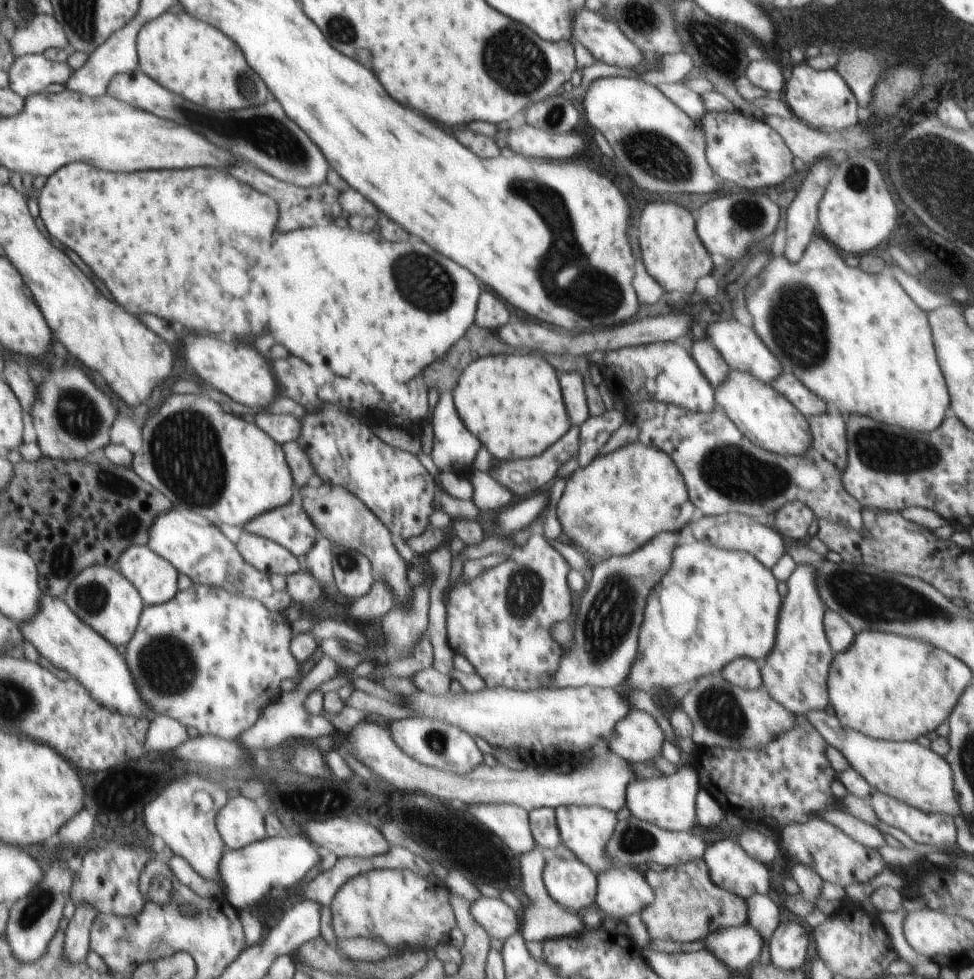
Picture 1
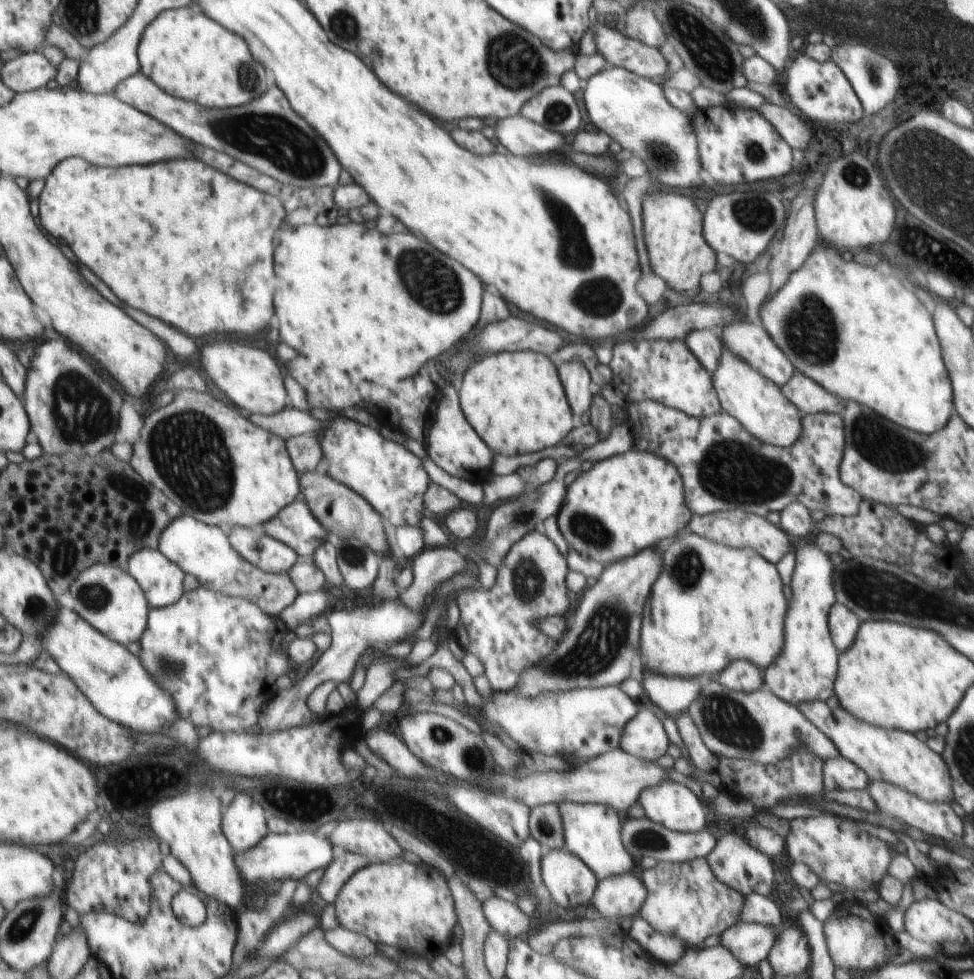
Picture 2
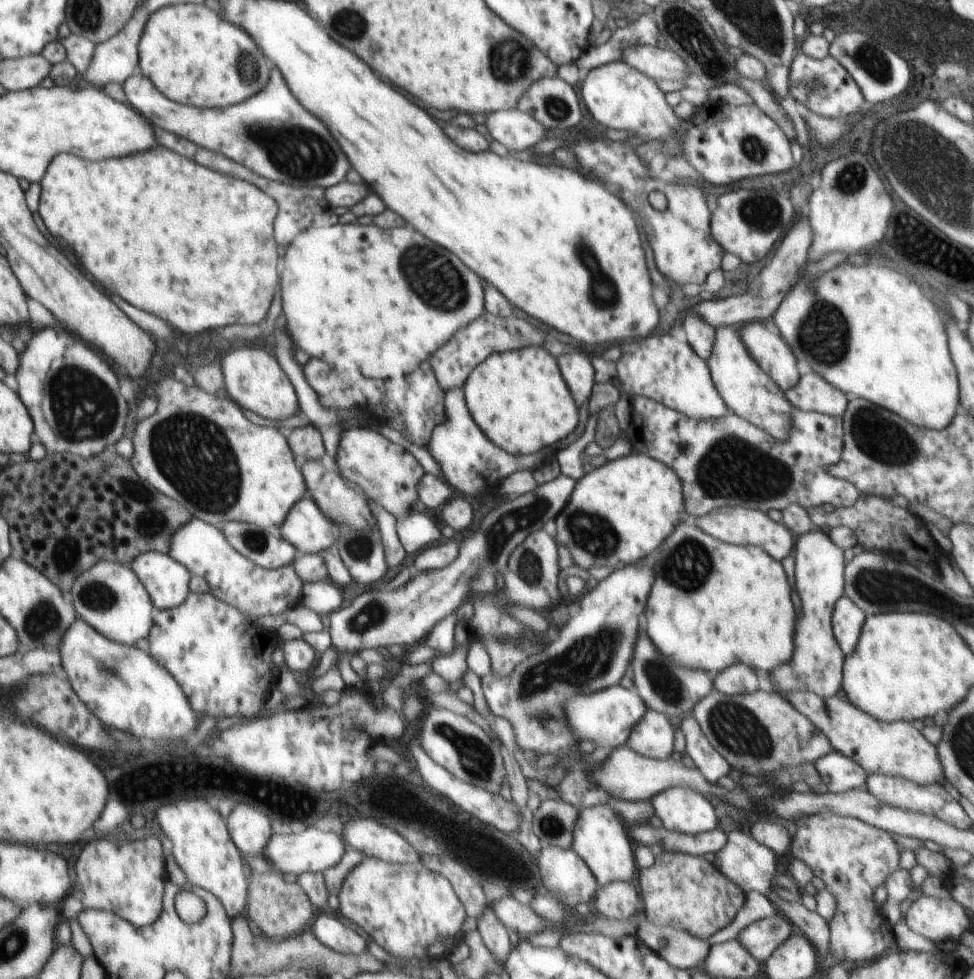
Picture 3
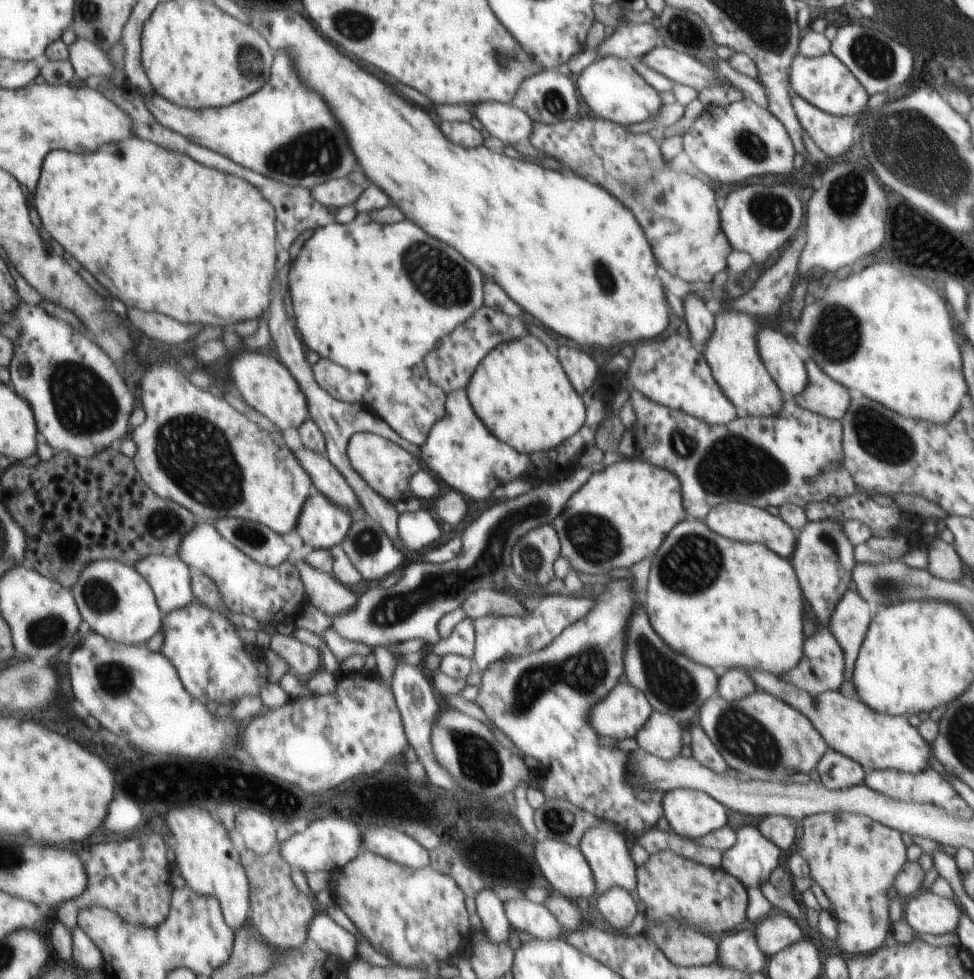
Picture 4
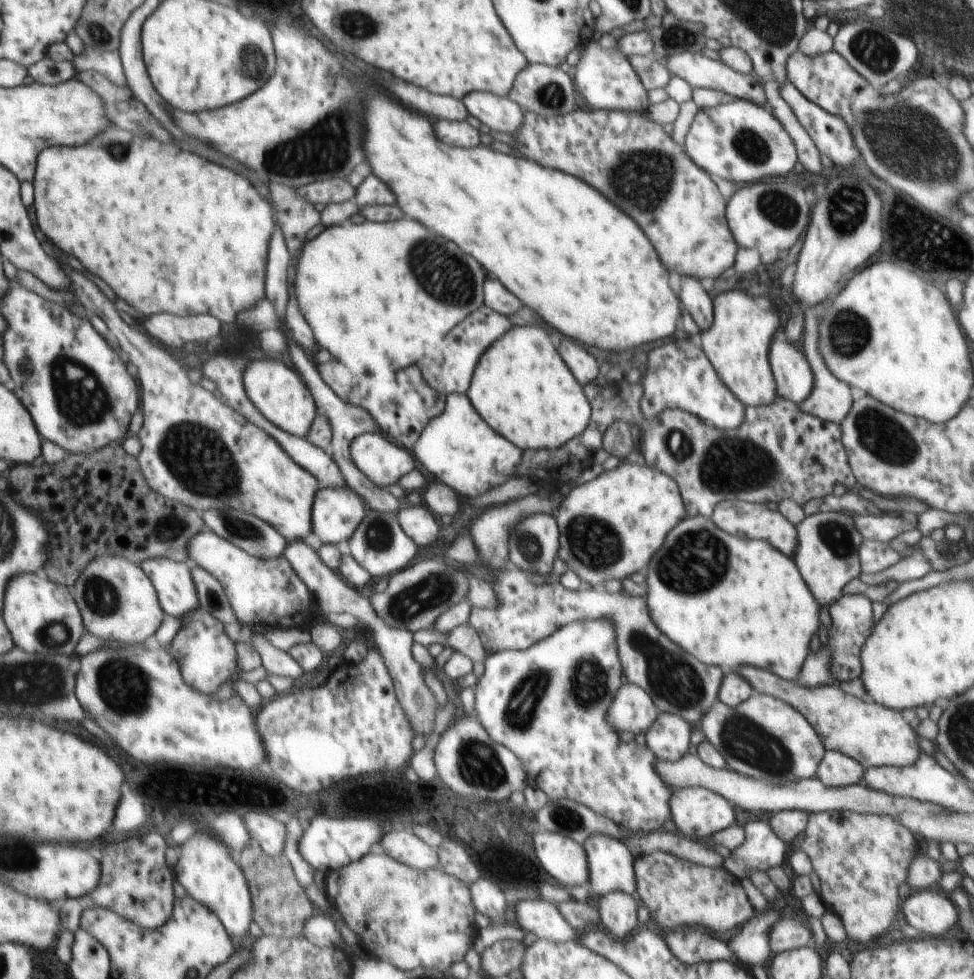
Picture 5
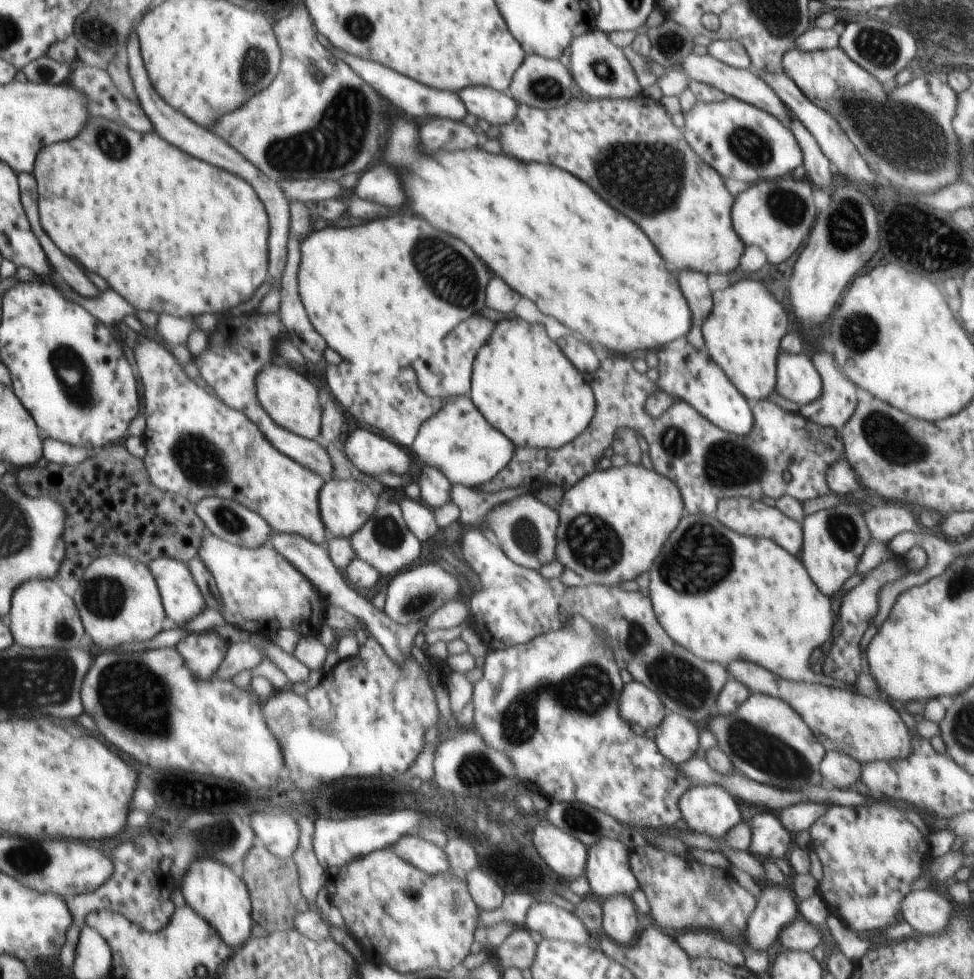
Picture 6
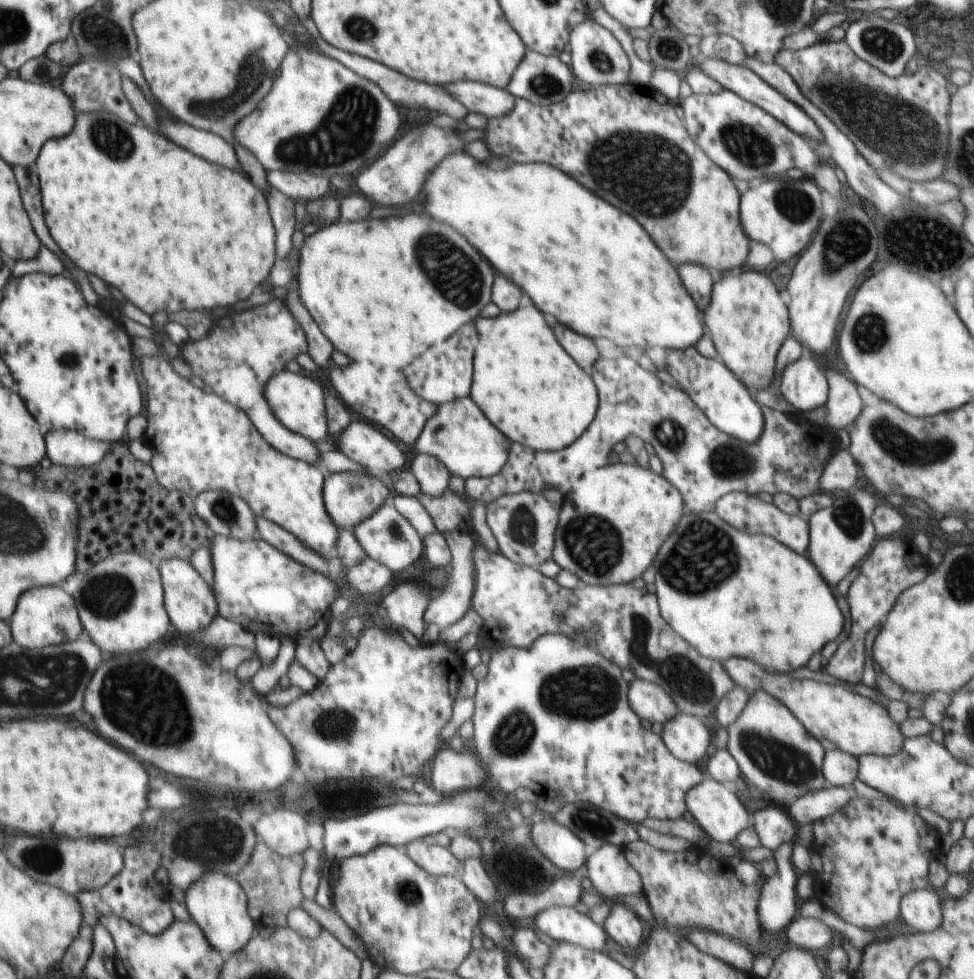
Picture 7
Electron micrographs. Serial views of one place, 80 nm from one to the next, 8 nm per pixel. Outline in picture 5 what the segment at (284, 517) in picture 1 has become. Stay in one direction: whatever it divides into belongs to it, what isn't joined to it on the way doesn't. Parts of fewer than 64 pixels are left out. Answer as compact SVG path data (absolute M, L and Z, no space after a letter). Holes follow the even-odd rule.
M348 486L319 488L311 510L313 533L323 544L346 544L366 511L365 502Z

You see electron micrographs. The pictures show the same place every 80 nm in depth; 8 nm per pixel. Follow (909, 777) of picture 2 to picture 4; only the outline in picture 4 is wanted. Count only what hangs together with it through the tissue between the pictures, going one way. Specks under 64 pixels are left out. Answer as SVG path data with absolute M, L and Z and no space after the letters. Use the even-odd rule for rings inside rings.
M760 672L747 673L757 689L772 694L774 698L786 702L802 715L806 715L813 726L821 732L829 749L848 756L860 764L865 773L870 770L893 769L898 772L918 774L928 768L932 746L920 736L918 729L910 725L907 716L880 714L880 712L868 708L860 700L846 698L840 690L810 695L774 674L768 672L764 674Z

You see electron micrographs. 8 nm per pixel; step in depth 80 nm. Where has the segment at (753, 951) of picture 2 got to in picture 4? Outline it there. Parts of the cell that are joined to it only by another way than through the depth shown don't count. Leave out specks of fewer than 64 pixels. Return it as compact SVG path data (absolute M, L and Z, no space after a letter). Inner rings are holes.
M782 912L772 914L768 918L764 918L756 930L756 940L758 940L758 948L767 956L774 956L780 950L806 939L806 934L796 920L790 918Z

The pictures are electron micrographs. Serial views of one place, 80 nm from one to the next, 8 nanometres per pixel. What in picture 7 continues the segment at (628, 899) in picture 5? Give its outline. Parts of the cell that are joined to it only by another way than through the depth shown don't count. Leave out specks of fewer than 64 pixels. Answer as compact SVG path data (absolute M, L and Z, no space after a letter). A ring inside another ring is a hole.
M612 904L603 928L616 944L626 952L634 952L642 938L644 928L640 917L626 904Z

